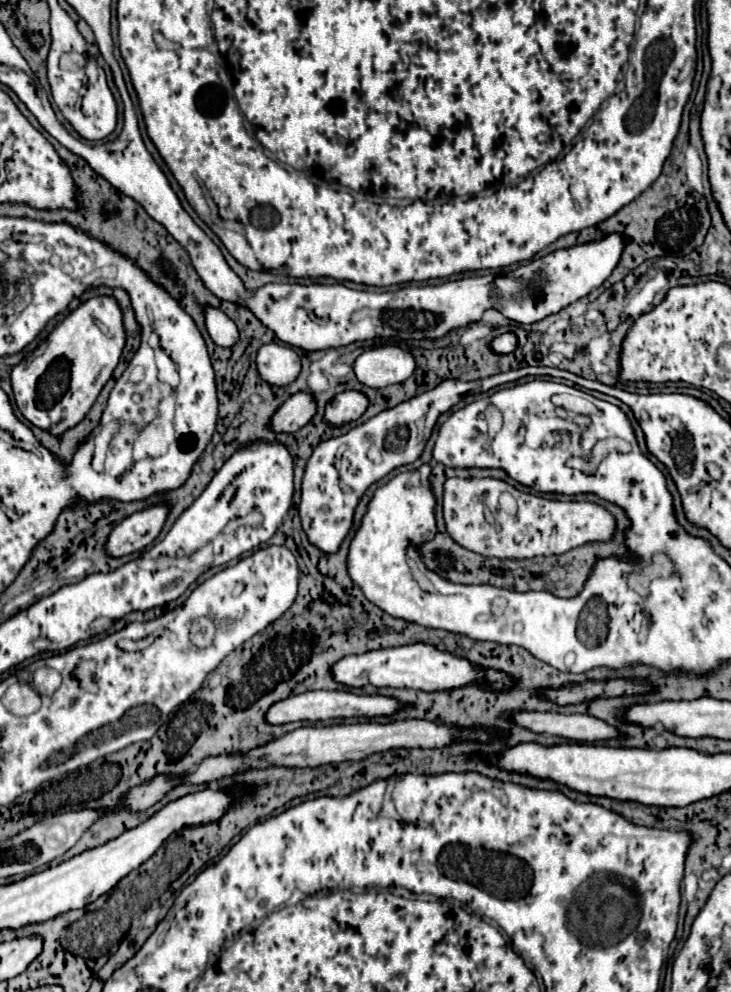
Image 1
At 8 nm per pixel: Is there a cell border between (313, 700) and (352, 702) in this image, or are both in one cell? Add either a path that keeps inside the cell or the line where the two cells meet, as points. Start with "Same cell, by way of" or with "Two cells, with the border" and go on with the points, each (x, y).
Same cell, by way of (333, 696)

